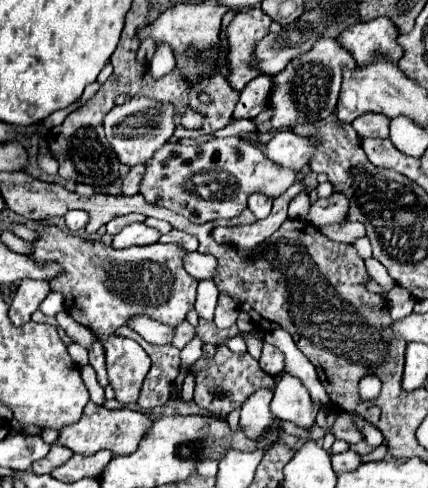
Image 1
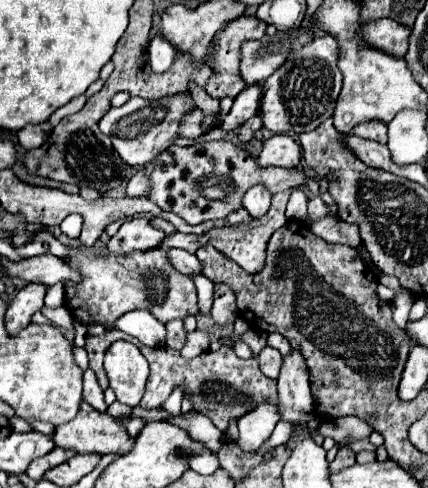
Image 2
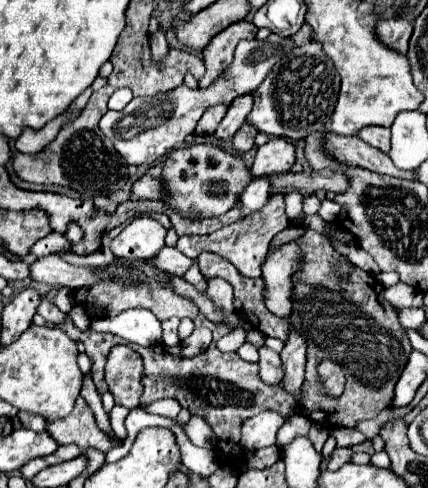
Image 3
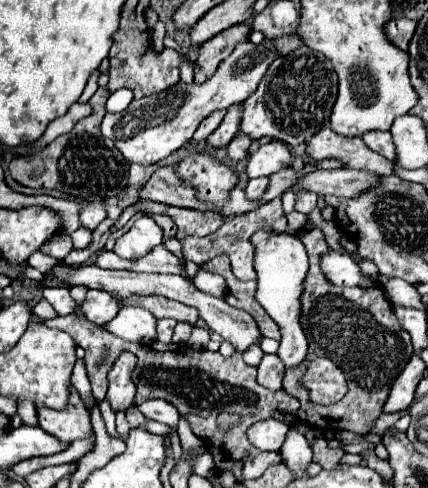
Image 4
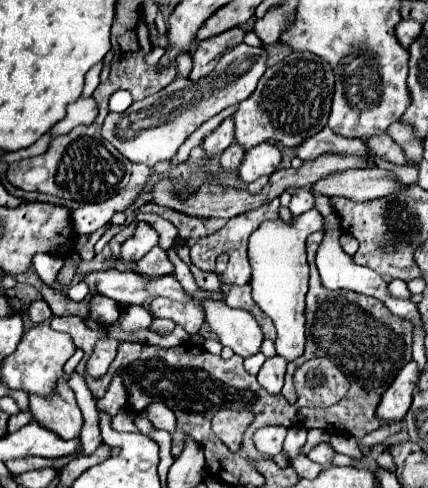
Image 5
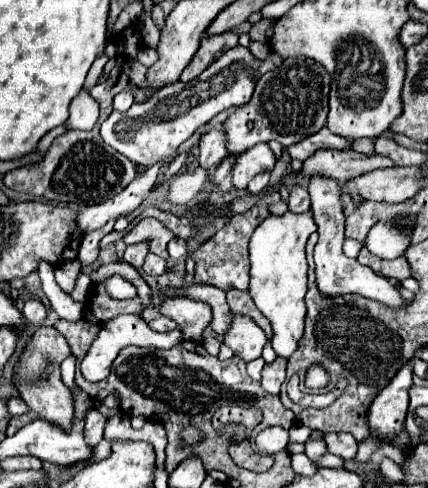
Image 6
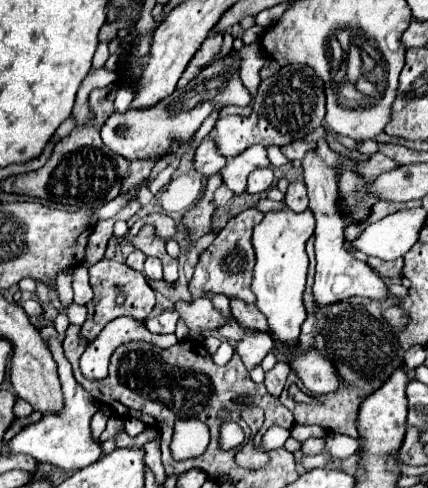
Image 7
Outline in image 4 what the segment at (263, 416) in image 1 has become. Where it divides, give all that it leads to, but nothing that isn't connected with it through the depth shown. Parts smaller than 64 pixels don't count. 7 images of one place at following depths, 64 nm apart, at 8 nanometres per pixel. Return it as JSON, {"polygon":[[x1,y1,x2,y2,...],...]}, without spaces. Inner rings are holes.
{"polygon":[[268,418,268,420,260,420,256,424,252,424,246,432,248,440,252,446,256,446,258,450,280,450,284,436,288,432,288,426,280,420]]}

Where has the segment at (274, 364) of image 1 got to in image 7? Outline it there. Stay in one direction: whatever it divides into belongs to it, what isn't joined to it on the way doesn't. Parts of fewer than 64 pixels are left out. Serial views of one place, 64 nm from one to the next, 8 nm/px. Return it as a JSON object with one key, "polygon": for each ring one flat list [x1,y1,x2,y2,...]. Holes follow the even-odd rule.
{"polygon":[[276,362,276,366,272,370,266,372,266,378,264,378,264,386,266,390,272,394,272,396,280,396,284,384,286,384,286,378,288,378,288,372,290,372,290,366,288,362]]}

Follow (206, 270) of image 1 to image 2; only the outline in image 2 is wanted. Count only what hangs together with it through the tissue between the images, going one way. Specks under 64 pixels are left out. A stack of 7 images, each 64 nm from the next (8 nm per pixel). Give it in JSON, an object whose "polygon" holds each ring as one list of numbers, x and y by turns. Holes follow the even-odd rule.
{"polygon":[[170,248,168,258,172,260,172,264,176,264,176,268,188,276,192,274,202,274,202,262,196,258,196,254,184,252,180,248]]}

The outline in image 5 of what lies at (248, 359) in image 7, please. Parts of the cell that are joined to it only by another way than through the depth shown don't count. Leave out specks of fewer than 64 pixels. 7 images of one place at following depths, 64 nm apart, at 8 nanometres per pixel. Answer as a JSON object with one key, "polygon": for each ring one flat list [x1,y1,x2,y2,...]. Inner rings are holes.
{"polygon":[[198,300,206,314,206,324,218,334,222,346,230,346,240,356,252,356,264,340,258,322,246,310,234,310,224,300]]}

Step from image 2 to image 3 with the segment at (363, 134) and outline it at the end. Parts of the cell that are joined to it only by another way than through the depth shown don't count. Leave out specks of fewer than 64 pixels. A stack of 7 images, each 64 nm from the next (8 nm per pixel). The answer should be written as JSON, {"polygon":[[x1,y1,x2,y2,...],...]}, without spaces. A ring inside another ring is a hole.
{"polygon":[[366,126,366,128,362,128,358,132,358,136,364,142,368,142,368,144,372,144,372,146,382,148,384,152,388,152,388,136,390,136,388,128,384,128,384,126]]}

